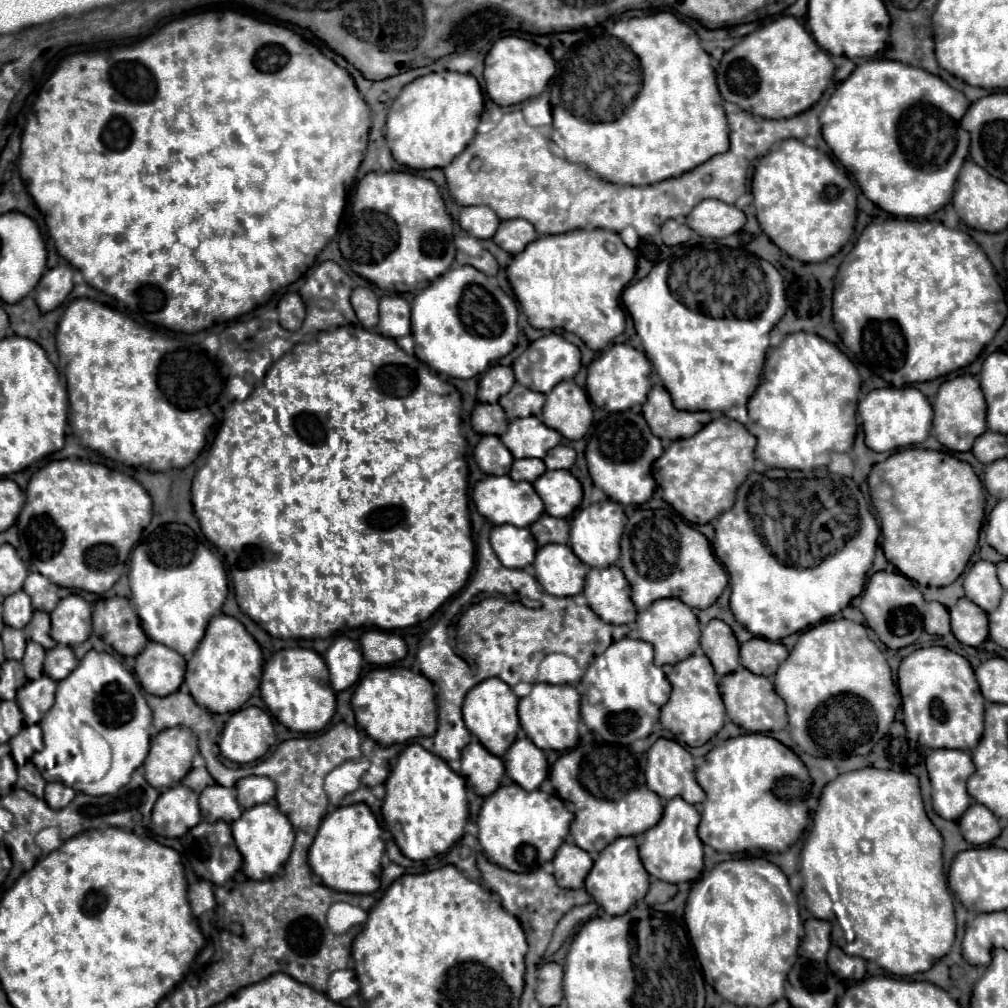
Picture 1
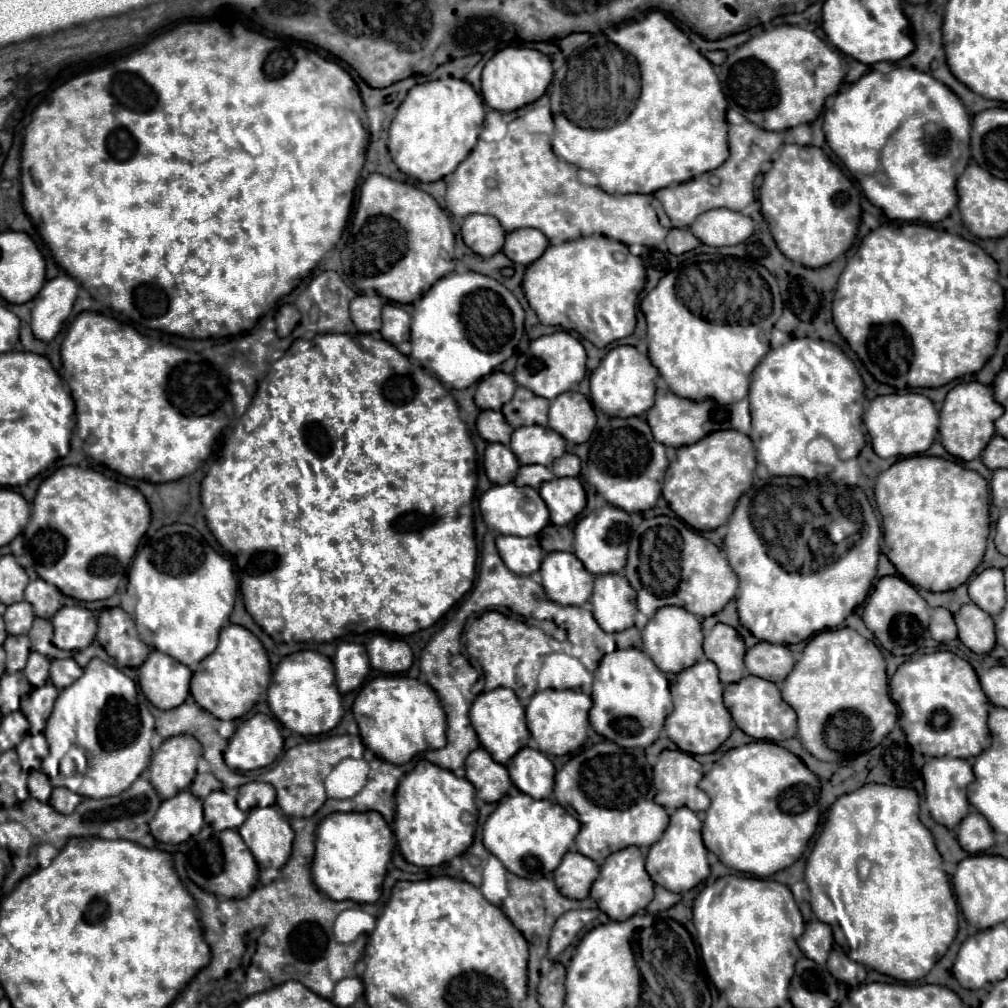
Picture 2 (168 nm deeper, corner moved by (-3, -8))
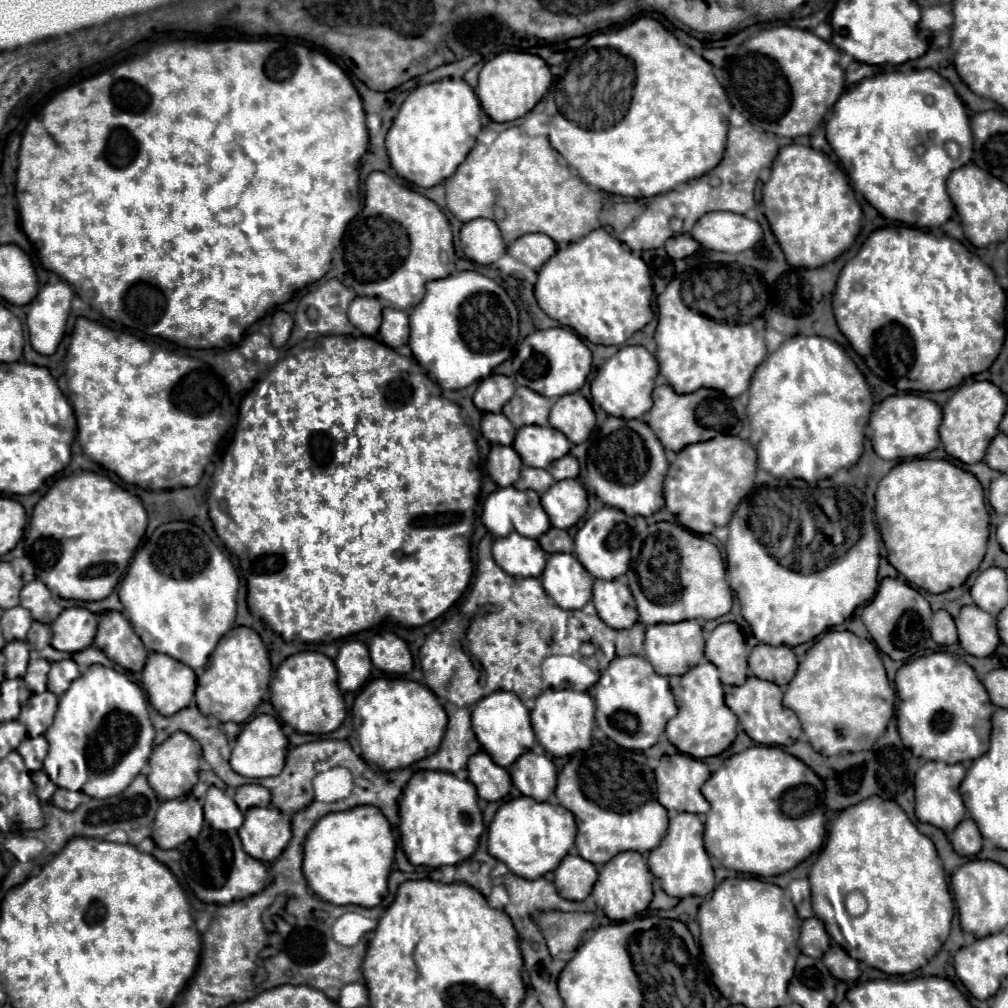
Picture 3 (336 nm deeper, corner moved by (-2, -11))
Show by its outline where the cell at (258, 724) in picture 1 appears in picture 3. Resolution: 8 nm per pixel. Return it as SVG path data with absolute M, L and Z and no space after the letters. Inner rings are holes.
M258 715L242 725L242 731L240 731L240 735L234 743L232 755L230 755L230 765L238 775L244 775L244 777L278 775L284 767L286 747L288 747L288 739L284 737L278 719L274 719L272 715Z

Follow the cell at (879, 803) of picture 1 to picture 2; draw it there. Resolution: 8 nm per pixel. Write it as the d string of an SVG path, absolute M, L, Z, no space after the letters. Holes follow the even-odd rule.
M865 784L861 786L859 790L851 792L851 794L845 794L841 798L837 798L835 806L829 808L829 818L821 830L821 834L807 860L807 868L805 868L805 882L809 884L809 890L811 890L811 908L813 908L813 914L817 920L829 924L833 928L833 936L835 936L835 942L845 950L845 954L859 962L881 972L881 974L887 974L887 976L893 976L897 980L903 980L903 982L913 982L913 980L919 980L923 978L931 968L933 964L947 952L947 948L951 946L955 934L957 934L957 904L955 904L955 898L953 898L953 890L951 890L951 884L949 884L949 878L947 874L939 868L941 866L941 854L937 852L935 848L935 842L933 842L933 836L931 832L921 824L919 820L919 798L917 798L917 792L911 790L911 788L897 788L897 786L881 786L881 784Z

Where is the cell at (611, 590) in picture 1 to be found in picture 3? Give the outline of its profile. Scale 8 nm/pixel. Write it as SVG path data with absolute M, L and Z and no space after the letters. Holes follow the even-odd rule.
M624 579L594 583L594 607L598 603L598 617L612 629L630 629L638 623L636 603Z

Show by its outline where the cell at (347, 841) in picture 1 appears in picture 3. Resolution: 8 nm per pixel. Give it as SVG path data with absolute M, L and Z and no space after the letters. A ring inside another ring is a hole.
M360 805L342 813L324 815L308 833L304 843L304 863L302 871L310 885L310 889L328 903L334 905L360 905L360 907L376 907L388 893L388 875L394 861L394 835L390 823L380 813L380 809L372 805Z

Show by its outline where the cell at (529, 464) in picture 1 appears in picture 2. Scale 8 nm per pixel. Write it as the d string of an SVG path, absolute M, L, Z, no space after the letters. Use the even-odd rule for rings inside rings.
M522 465L517 472L517 478L515 478L515 484L517 486L531 486L531 488L539 488L543 482L547 480L553 480L553 472L549 468L545 468L543 465Z

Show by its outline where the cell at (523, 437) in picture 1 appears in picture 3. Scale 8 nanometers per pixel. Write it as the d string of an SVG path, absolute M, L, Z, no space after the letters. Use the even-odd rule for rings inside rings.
M520 427L512 443L522 463L528 467L548 467L552 461L564 457L572 443L552 427Z

